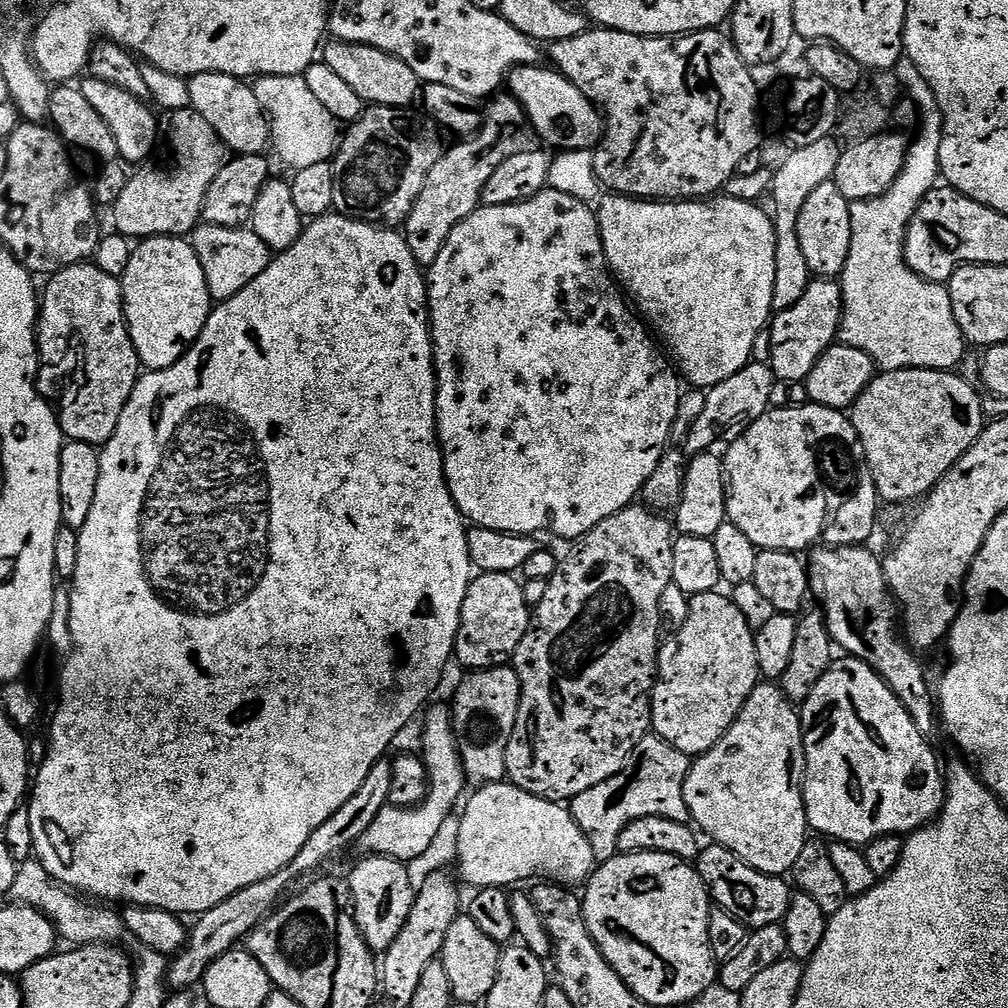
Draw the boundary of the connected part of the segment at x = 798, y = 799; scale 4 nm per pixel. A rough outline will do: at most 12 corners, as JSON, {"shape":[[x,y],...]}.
{"shape":[[761,682],[684,783],[691,823],[754,870],[810,839],[804,727]]}

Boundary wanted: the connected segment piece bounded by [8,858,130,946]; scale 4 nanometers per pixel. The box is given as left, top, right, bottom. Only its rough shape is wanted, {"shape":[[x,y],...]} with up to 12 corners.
{"shape":[[35,858],[8,898],[43,912],[63,941],[114,946],[130,936],[119,911],[57,883]]}

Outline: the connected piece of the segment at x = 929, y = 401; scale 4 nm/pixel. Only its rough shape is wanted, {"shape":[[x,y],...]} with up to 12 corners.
{"shape":[[952,370],[880,372],[850,419],[885,505],[927,497],[983,434]]}

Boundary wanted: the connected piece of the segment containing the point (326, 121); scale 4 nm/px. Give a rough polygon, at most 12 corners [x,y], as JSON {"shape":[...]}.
{"shape":[[261,76],[270,140],[292,167],[327,164],[341,125],[303,76]]}

